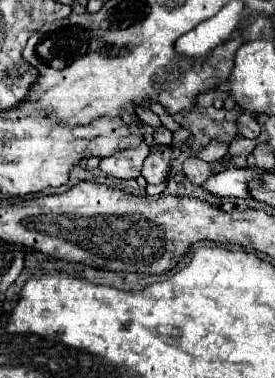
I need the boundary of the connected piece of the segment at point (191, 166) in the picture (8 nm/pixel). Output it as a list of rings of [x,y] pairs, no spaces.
[[[190,157],[186,163],[184,163],[184,173],[196,183],[196,185],[202,185],[210,175],[218,173],[224,169],[224,163],[220,161],[212,161],[212,163],[206,163],[198,157]]]

